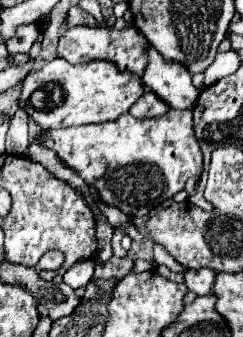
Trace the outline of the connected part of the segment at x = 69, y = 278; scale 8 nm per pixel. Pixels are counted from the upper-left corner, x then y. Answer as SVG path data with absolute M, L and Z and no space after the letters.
M93 260L79 262L79 264L71 266L71 268L65 272L63 280L65 280L65 284L69 284L73 290L83 288L83 286L87 286L87 282L91 280L91 276L93 276L93 268L95 268L95 262L93 262Z

